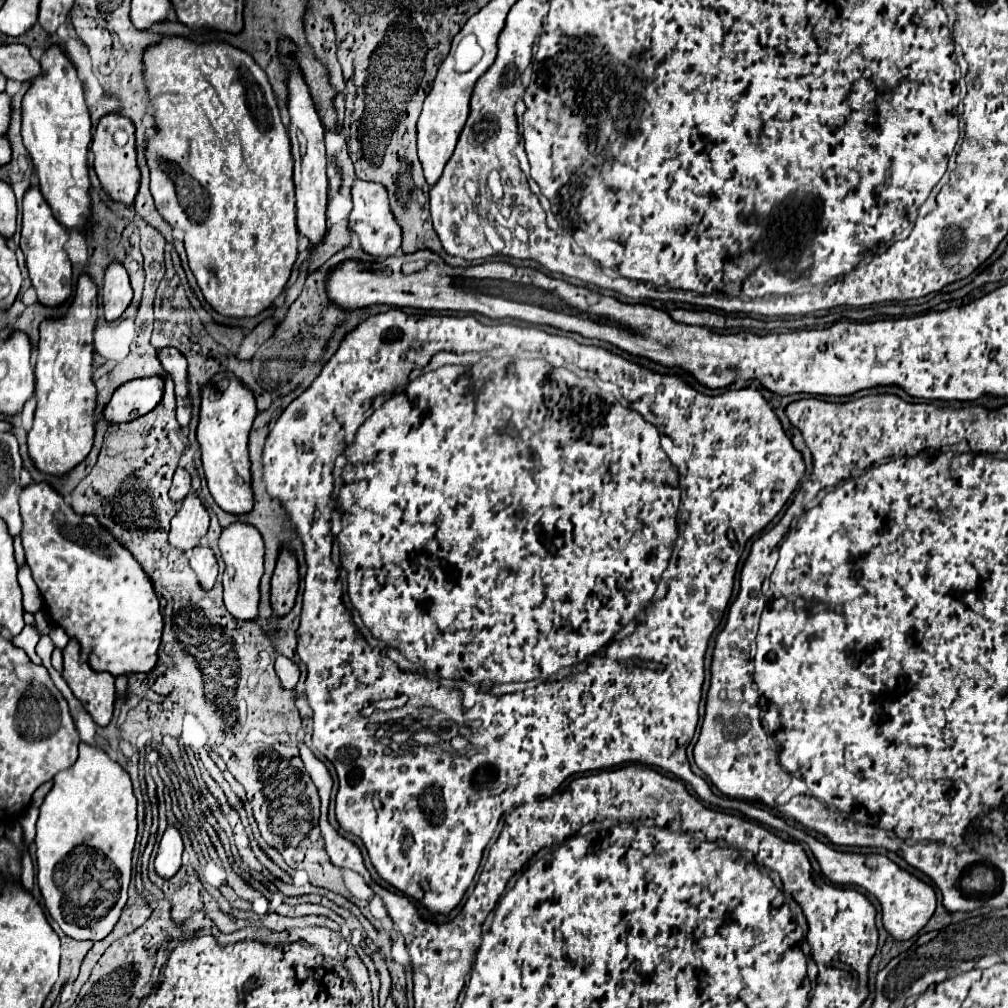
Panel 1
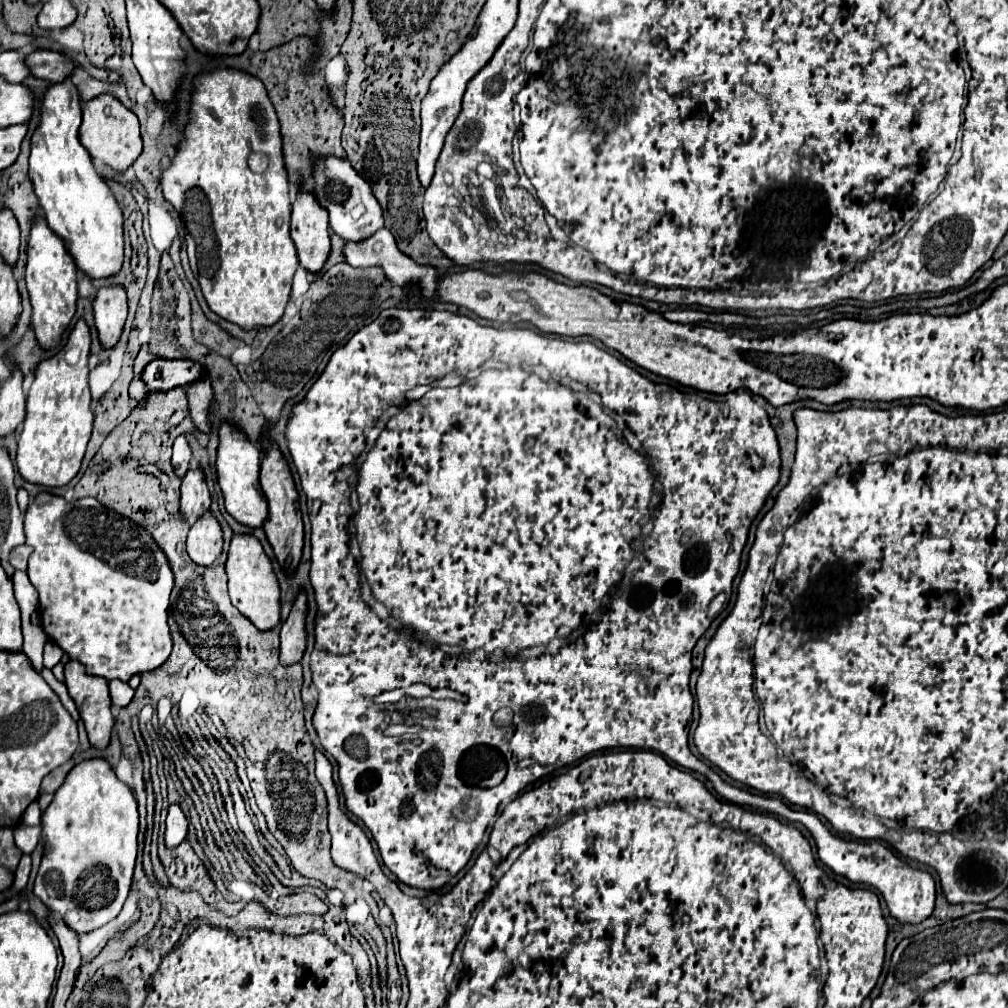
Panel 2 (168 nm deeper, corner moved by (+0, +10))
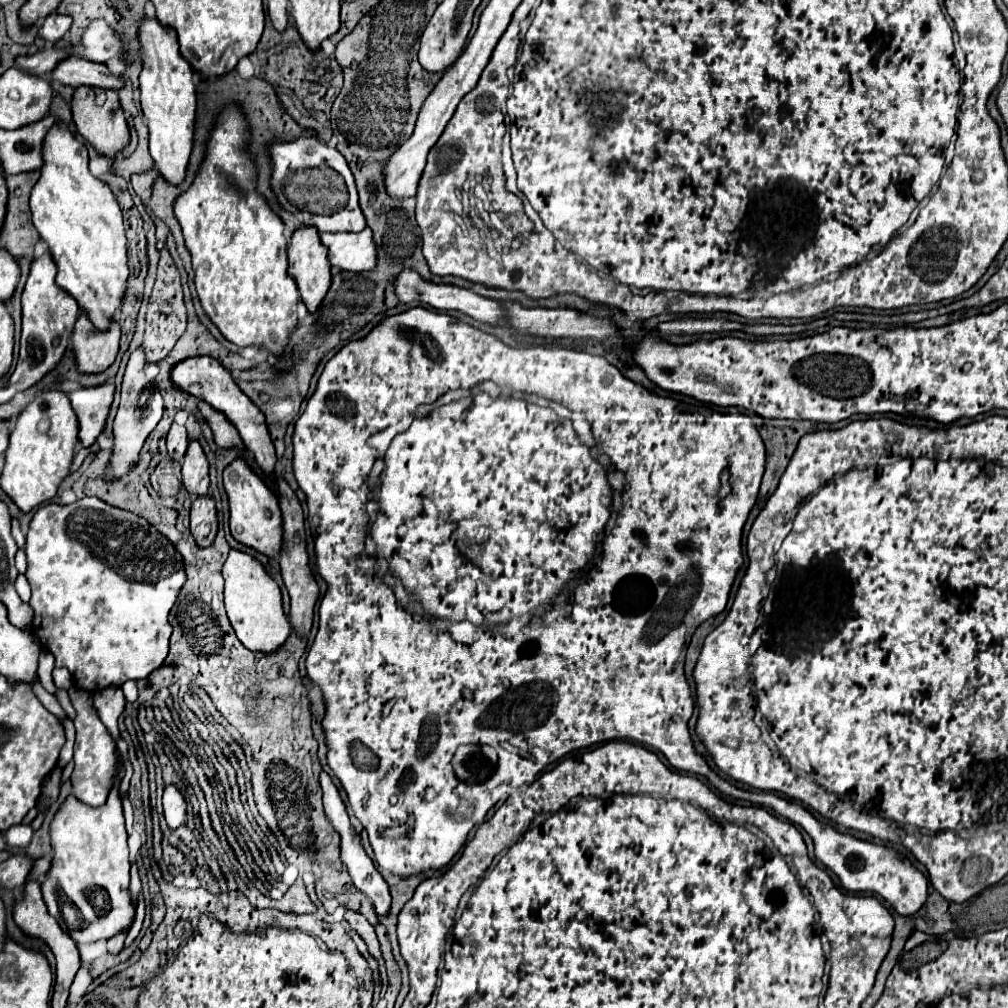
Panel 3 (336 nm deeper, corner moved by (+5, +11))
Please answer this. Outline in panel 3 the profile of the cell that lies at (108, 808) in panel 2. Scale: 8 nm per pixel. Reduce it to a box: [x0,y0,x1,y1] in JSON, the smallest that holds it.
[40,785,134,943]

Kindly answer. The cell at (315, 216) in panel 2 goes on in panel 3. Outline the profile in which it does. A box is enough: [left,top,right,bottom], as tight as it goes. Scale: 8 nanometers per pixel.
[288,227,330,311]

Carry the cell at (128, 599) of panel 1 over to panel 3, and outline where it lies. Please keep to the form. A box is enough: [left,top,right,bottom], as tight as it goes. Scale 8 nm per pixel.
[26,497,184,693]

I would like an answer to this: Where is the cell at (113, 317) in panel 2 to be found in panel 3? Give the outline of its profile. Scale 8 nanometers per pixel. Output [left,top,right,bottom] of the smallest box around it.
[72,311,120,373]

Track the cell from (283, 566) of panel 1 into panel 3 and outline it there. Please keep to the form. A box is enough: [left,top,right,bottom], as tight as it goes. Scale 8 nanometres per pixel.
[170,357,278,483]

